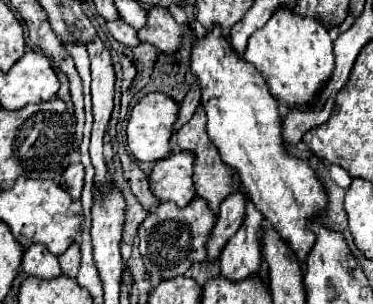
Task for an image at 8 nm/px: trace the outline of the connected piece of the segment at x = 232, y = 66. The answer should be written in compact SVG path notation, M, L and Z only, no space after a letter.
M213 26L203 38L197 38L191 48L191 72L197 78L197 84L201 88L201 106L207 112L207 134L211 142L221 152L221 158L225 164L239 170L243 188L249 192L249 198L253 204L261 210L265 220L275 226L275 230L281 234L281 238L295 250L299 256L299 262L305 260L305 252L313 246L313 232L307 232L307 222L327 204L327 194L323 192L321 182L317 180L315 172L299 158L287 154L287 150L281 144L281 114L277 110L277 102L271 96L265 78L253 68L253 64L247 64L225 40L219 26Z

